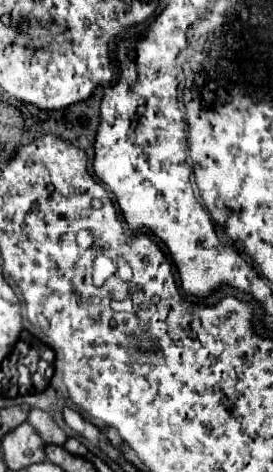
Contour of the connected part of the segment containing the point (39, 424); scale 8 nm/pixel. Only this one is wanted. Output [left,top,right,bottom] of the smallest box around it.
[27,409,67,445]

